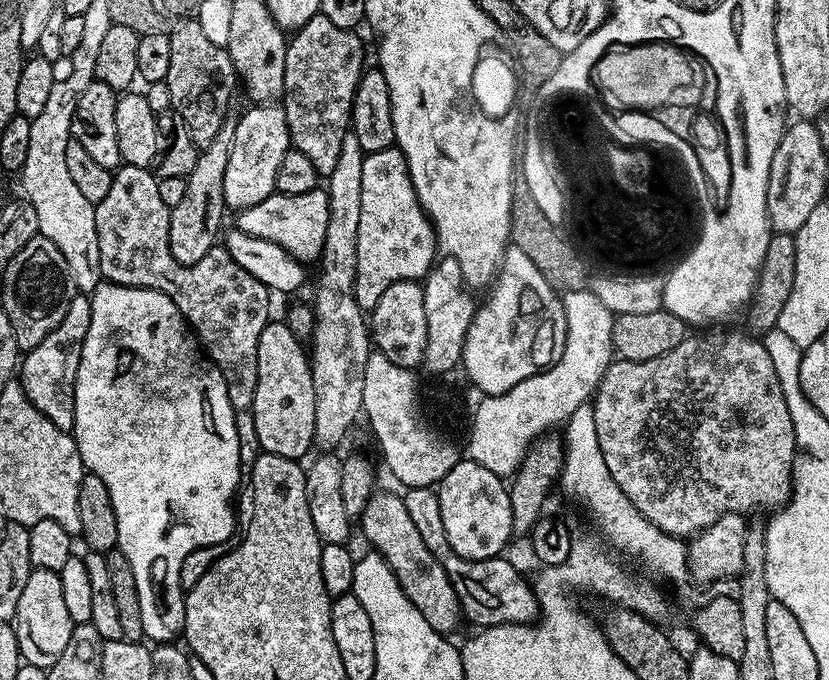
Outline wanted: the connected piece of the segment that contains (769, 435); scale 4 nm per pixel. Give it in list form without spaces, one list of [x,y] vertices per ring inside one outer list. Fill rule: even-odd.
[[[692,334],[687,340],[674,346],[674,350],[658,358],[637,361],[621,359],[619,363],[612,369],[609,367],[607,369],[609,372],[604,378],[608,383],[608,389],[604,392],[604,409],[599,409],[598,412],[600,445],[614,482],[622,486],[622,494],[626,494],[626,498],[630,498],[630,502],[638,506],[638,510],[646,519],[654,522],[666,534],[677,538],[688,538],[702,528],[709,528],[726,512],[744,514],[747,513],[747,508],[754,507],[756,503],[765,504],[768,508],[773,507],[772,509],[777,505],[783,506],[788,503],[792,491],[791,470],[792,459],[796,453],[796,439],[790,422],[790,412],[786,410],[786,398],[778,382],[778,374],[774,374],[774,362],[770,362],[768,349],[759,339],[728,340],[723,344],[720,340],[707,340],[704,336]]]

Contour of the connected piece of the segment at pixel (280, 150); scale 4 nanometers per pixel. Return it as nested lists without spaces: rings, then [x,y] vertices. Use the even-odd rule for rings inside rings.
[[[275,105],[249,107],[249,112],[236,124],[236,133],[230,139],[226,174],[222,178],[224,203],[229,209],[243,210],[258,206],[267,196],[276,192],[278,165],[290,150],[288,122],[284,109]]]

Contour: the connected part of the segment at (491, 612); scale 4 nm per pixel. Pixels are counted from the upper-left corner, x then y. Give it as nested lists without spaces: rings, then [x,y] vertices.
[[[435,487],[430,488],[410,488],[403,493],[404,505],[406,511],[410,513],[410,519],[414,521],[414,526],[418,534],[422,534],[422,542],[430,546],[430,550],[438,558],[438,562],[446,570],[450,582],[456,591],[456,597],[460,603],[460,611],[463,619],[468,620],[480,628],[492,628],[495,624],[526,624],[535,621],[538,616],[538,605],[536,602],[536,593],[533,585],[528,584],[520,577],[520,572],[505,558],[495,560],[467,560],[462,558],[450,546],[446,534],[442,530],[442,510],[440,509],[440,493]]]

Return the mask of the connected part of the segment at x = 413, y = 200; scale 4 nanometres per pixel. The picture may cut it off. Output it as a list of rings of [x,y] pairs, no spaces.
[[[396,146],[367,153],[362,162],[356,301],[361,308],[371,310],[380,295],[396,282],[423,281],[432,271],[437,256],[436,230],[420,204],[404,153]]]

